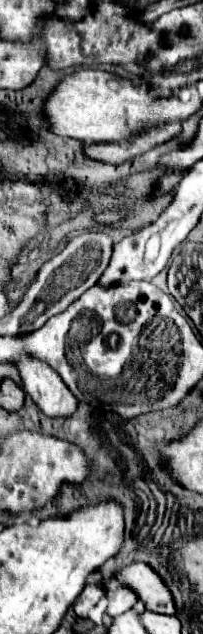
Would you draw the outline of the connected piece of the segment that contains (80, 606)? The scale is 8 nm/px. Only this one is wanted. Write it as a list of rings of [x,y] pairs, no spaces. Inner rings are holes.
[[[97,584],[93,586],[85,586],[85,590],[79,594],[79,598],[75,600],[73,604],[73,610],[75,610],[75,616],[77,618],[87,618],[87,612],[105,596],[103,588],[99,588]]]

